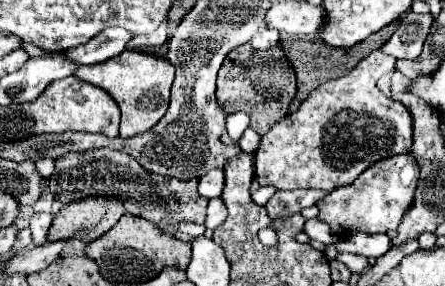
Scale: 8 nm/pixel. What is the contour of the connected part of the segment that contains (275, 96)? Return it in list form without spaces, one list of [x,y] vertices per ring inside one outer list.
[[[245,43],[237,49],[231,49],[217,75],[217,101],[223,113],[231,115],[235,111],[245,111],[251,117],[251,127],[259,135],[265,135],[271,125],[275,125],[289,113],[289,105],[295,93],[295,71],[281,47],[259,53],[249,43]]]

